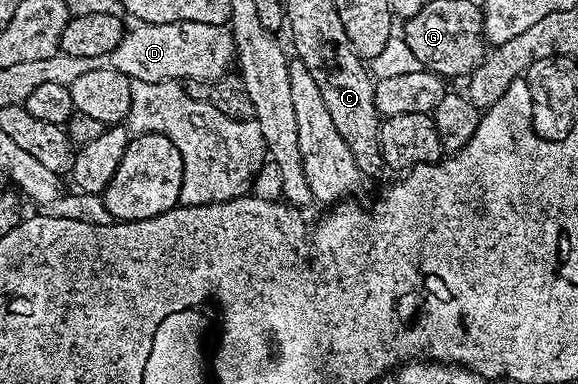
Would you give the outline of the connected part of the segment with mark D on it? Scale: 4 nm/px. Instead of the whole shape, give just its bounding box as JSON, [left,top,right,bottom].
[105,21,235,82]

